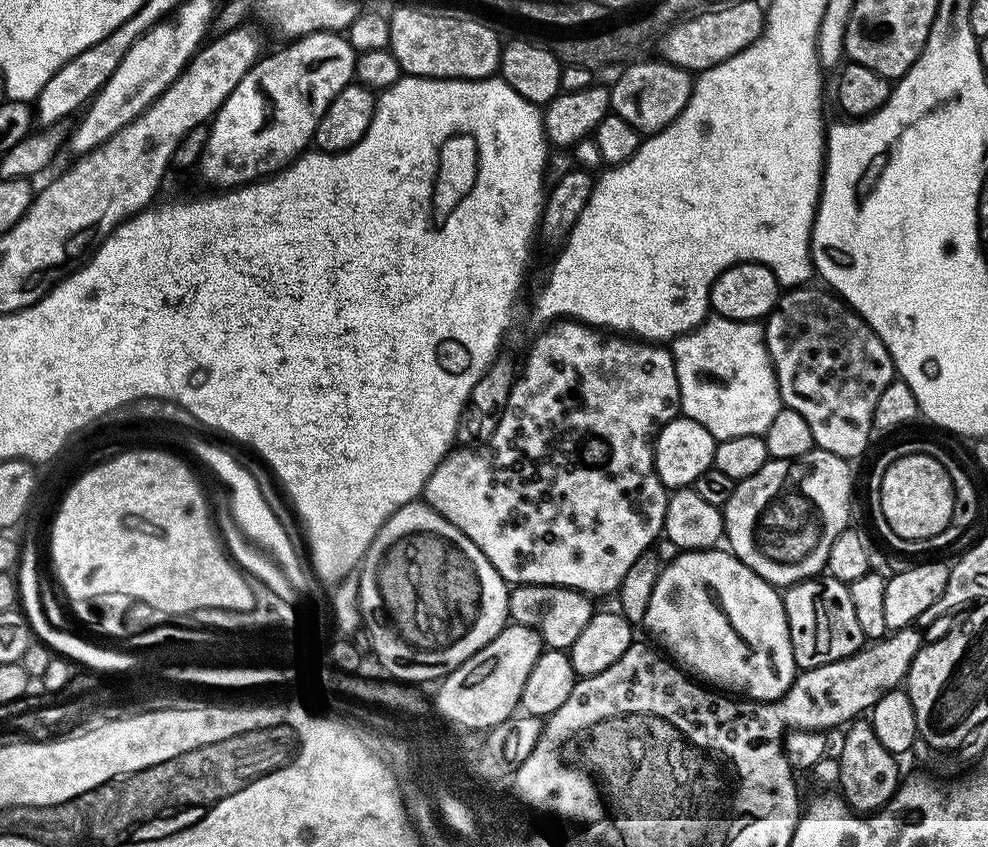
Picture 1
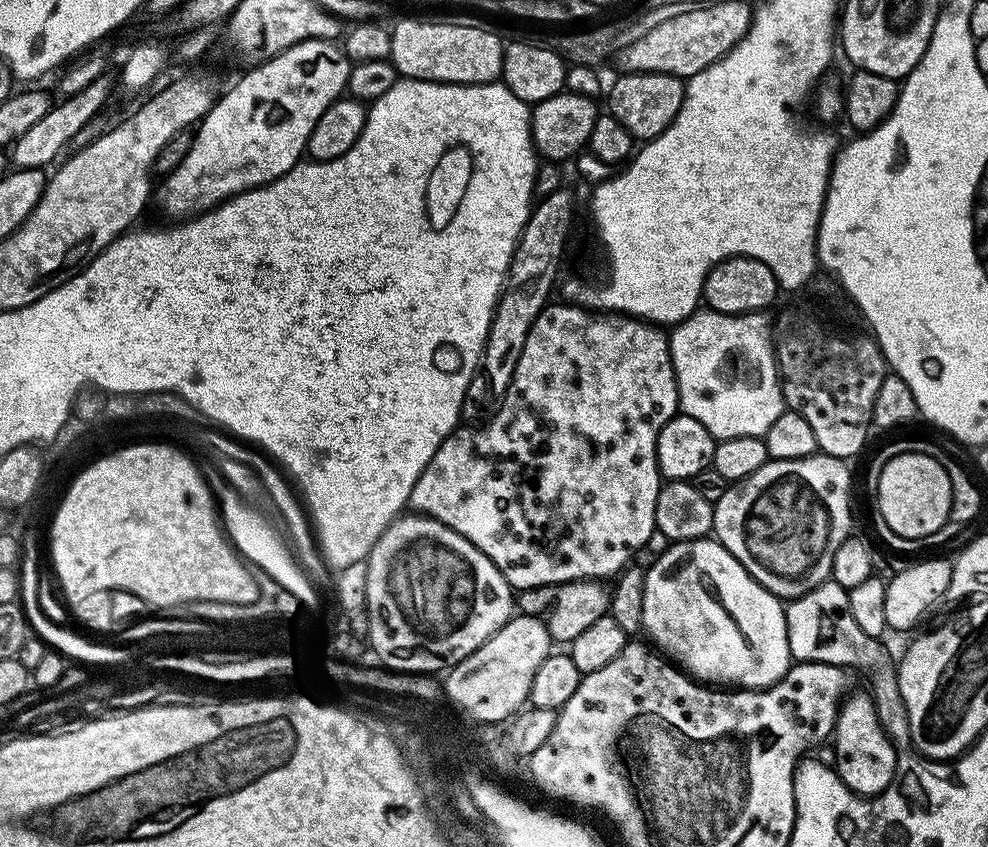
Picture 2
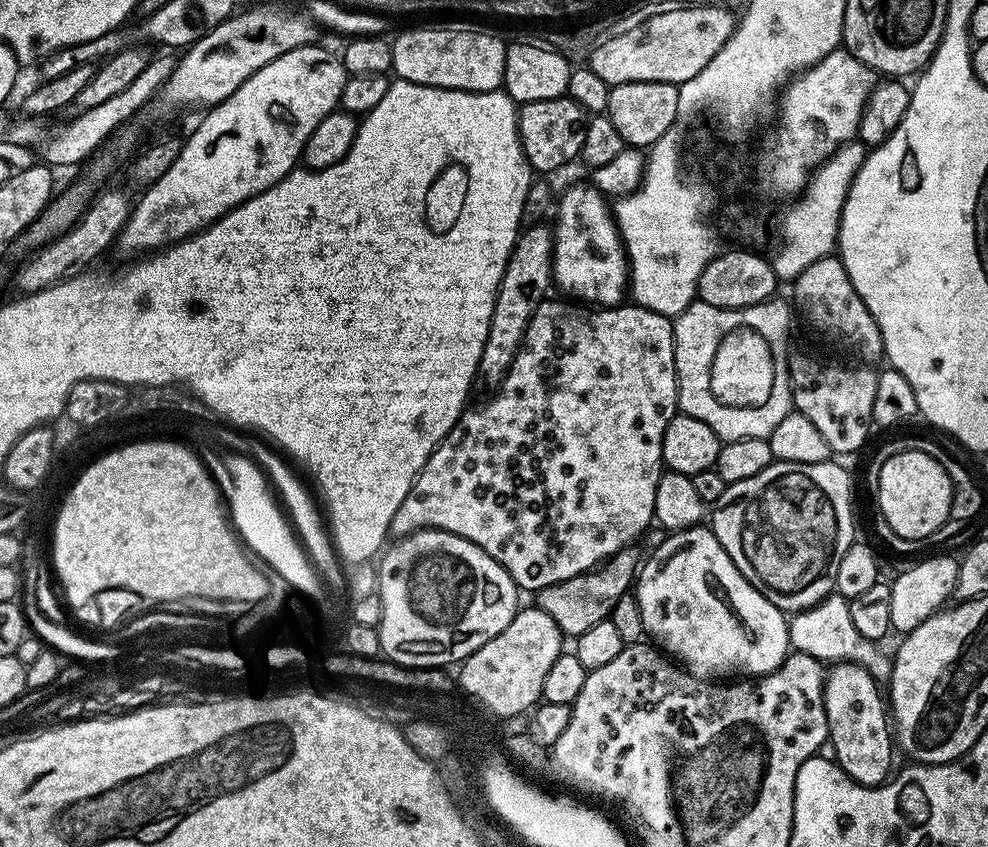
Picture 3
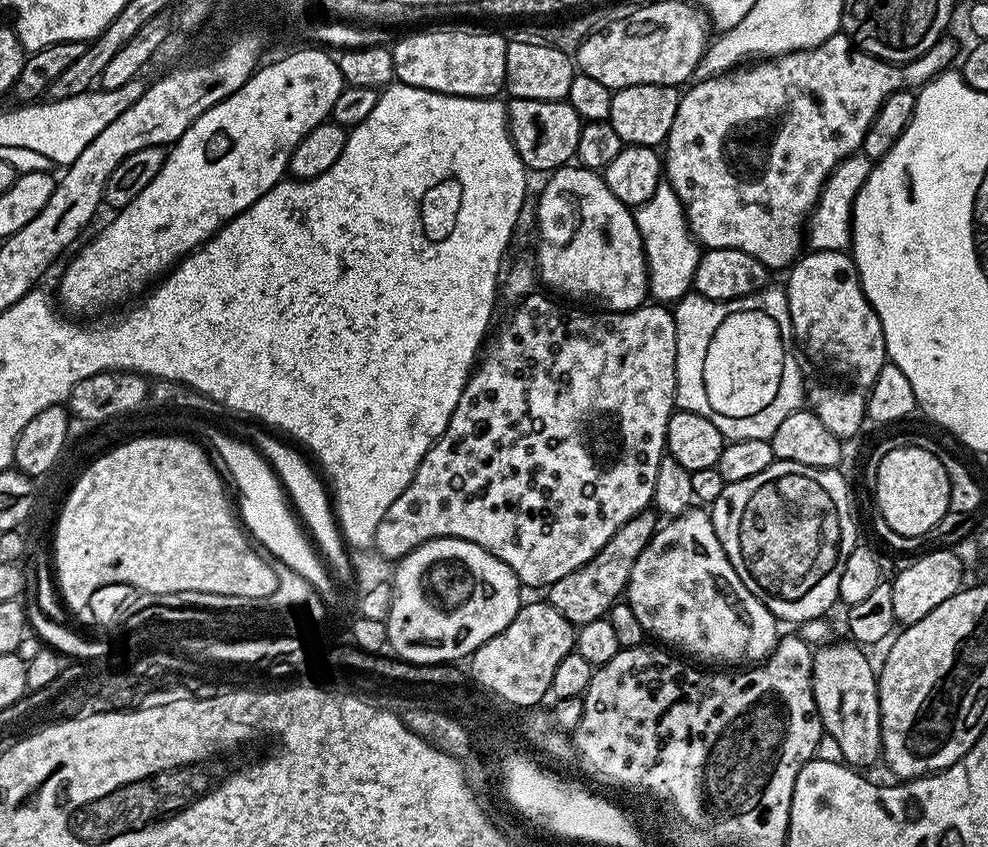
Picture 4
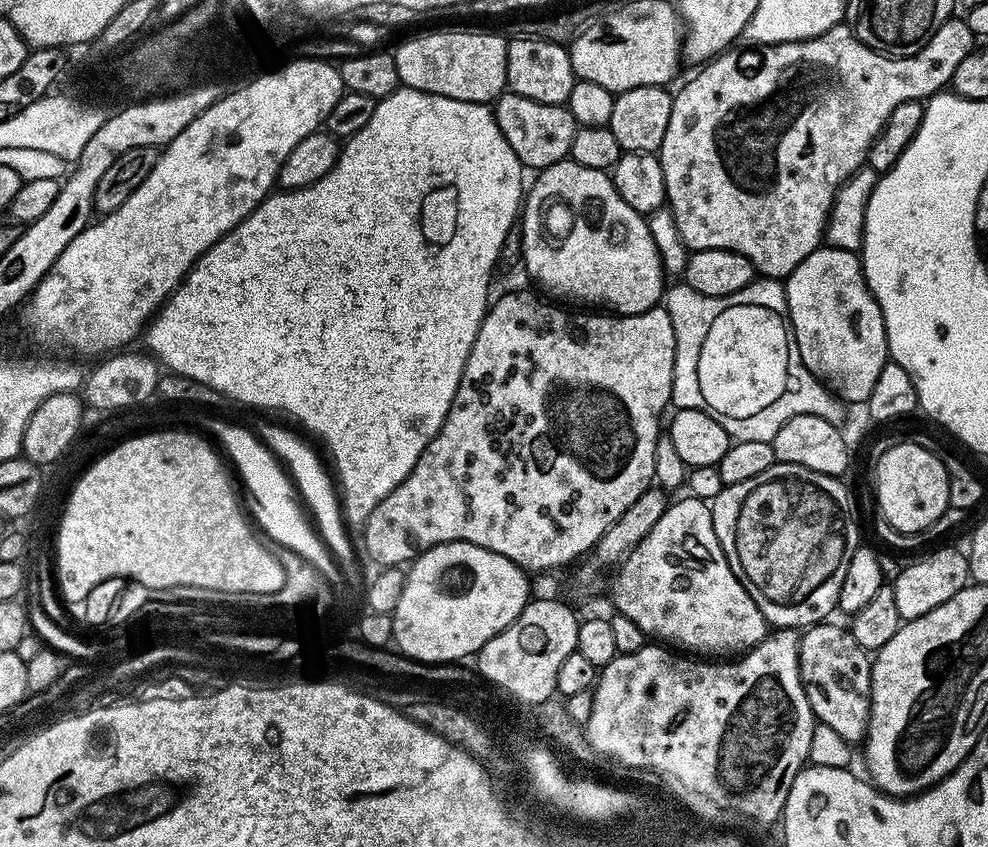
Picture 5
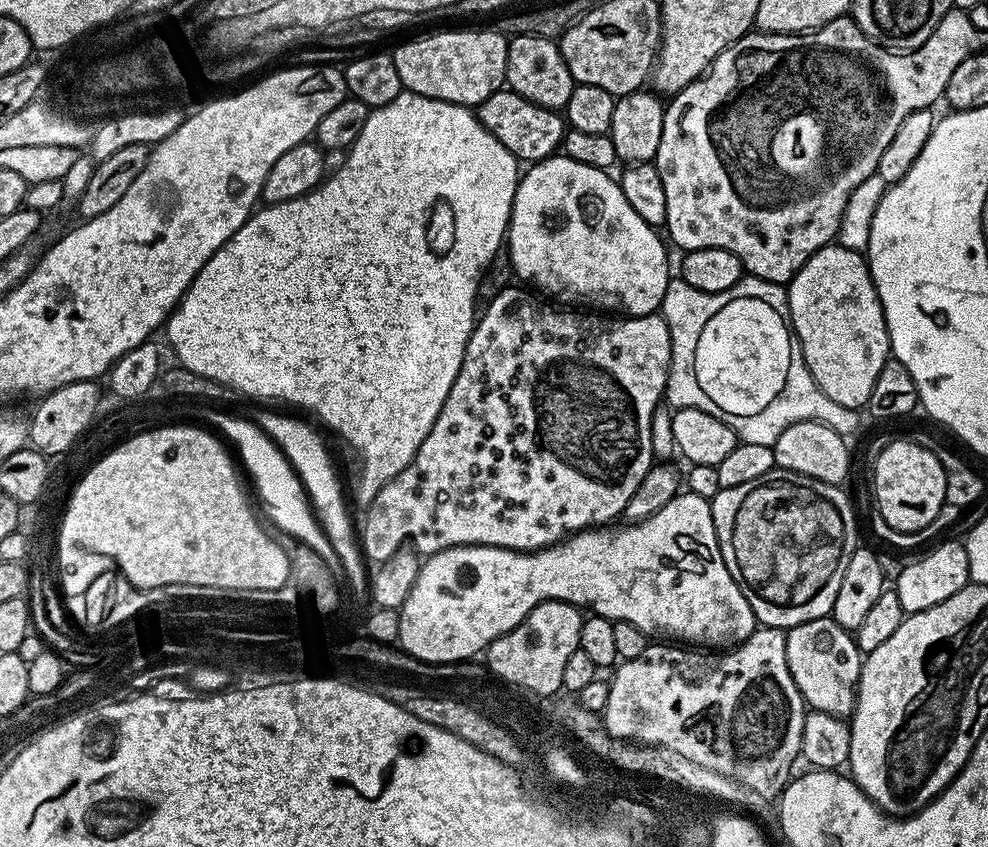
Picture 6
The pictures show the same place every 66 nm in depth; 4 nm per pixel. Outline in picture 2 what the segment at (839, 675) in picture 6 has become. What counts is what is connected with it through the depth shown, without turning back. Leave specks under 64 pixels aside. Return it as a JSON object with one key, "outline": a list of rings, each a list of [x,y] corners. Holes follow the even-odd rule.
{"outline":[[[864,692],[849,695],[840,705],[840,716],[836,719],[834,745],[837,760],[834,765],[842,782],[856,796],[881,796],[896,777],[898,759],[897,745],[882,730],[882,722],[876,713],[876,701]]]}

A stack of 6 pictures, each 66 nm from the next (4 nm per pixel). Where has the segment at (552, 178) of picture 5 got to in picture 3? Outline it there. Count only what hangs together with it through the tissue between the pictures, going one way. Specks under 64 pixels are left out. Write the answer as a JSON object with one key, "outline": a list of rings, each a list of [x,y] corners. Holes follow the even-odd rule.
{"outline":[[[591,183],[576,184],[561,196],[559,193],[555,214],[552,234],[552,278],[555,287],[560,287],[565,297],[592,306],[617,307],[629,291],[630,277],[628,253],[624,251],[624,241],[616,228],[616,218],[609,201]]]}

